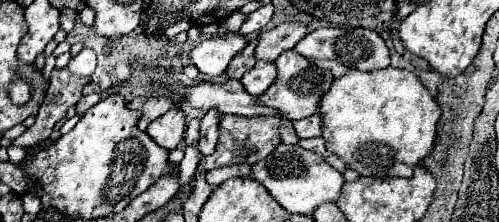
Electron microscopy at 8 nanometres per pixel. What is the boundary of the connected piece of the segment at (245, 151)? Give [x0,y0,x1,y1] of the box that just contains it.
[198,115,281,172]

